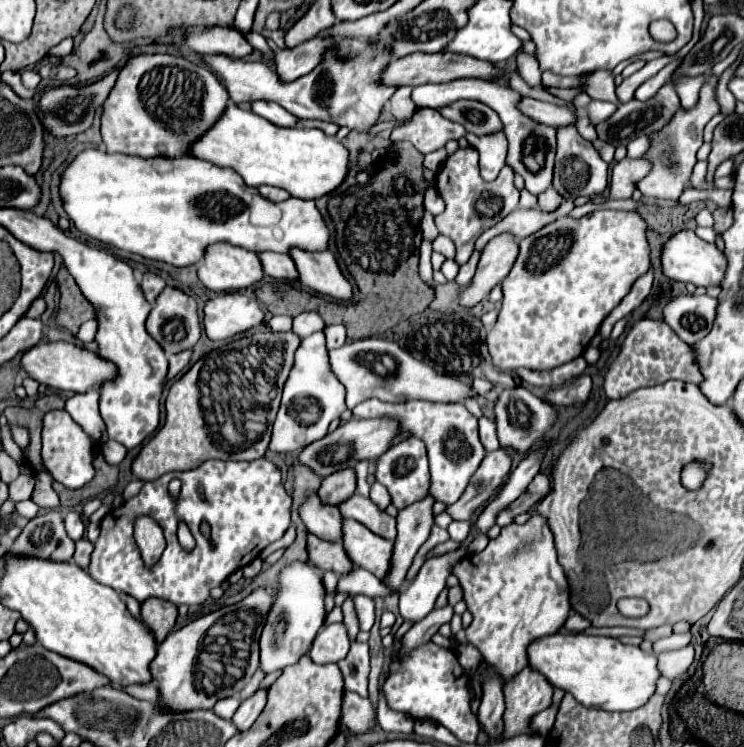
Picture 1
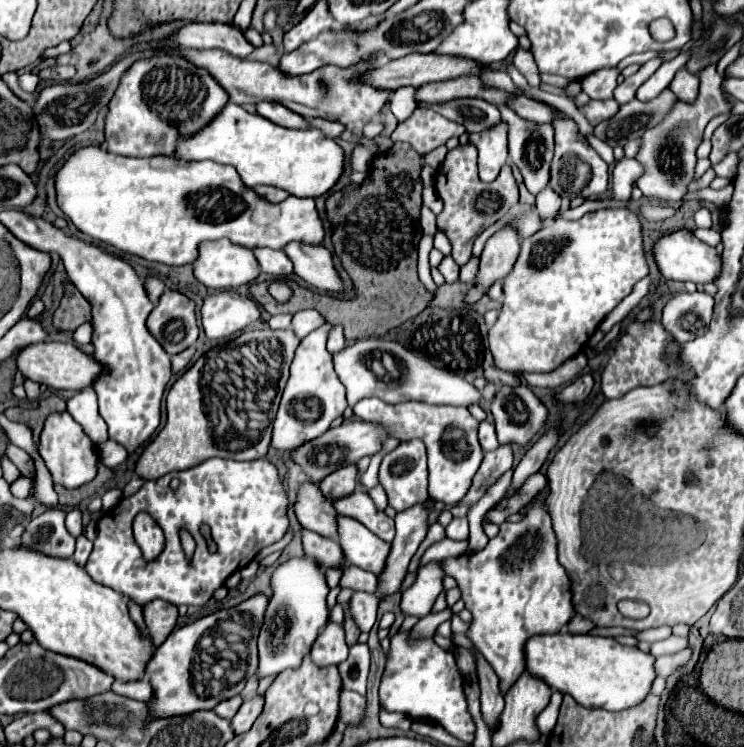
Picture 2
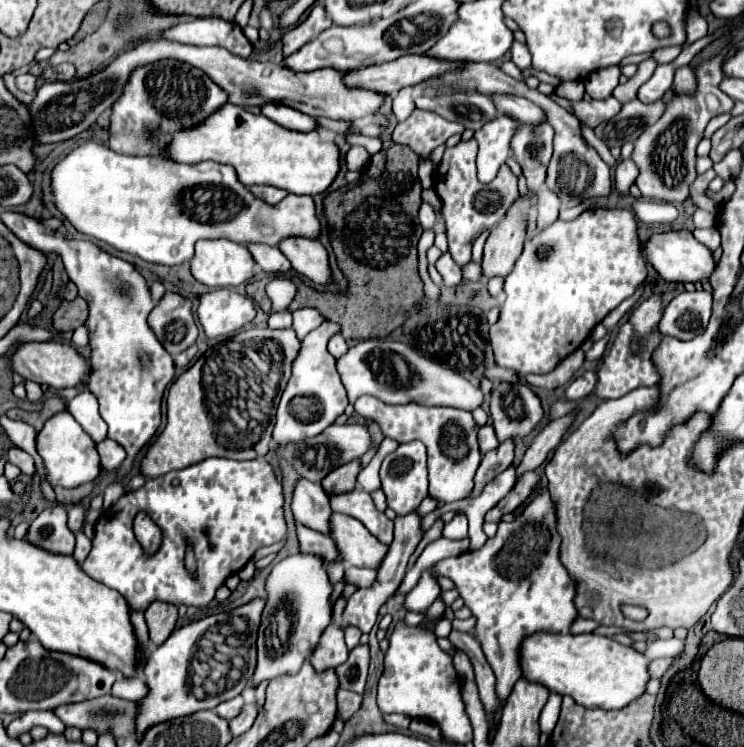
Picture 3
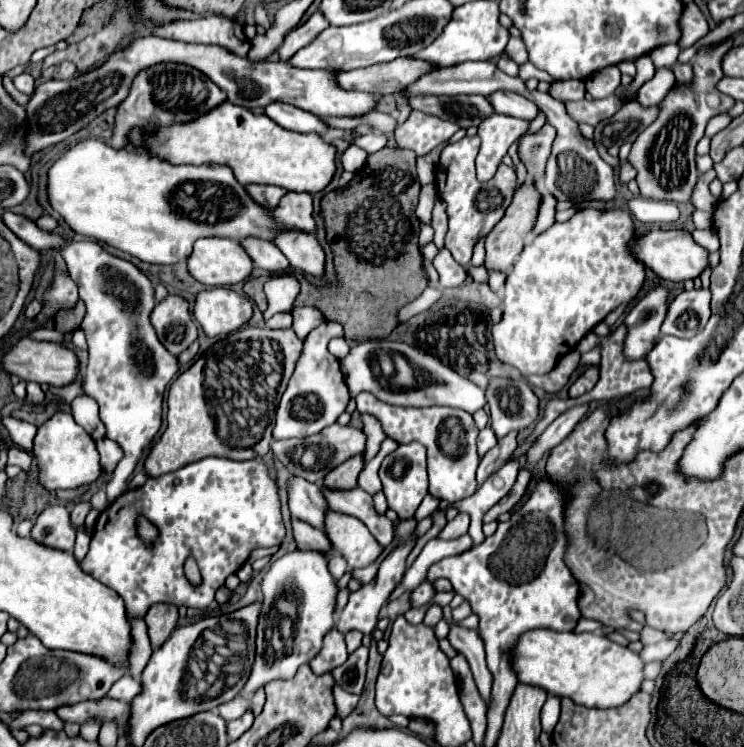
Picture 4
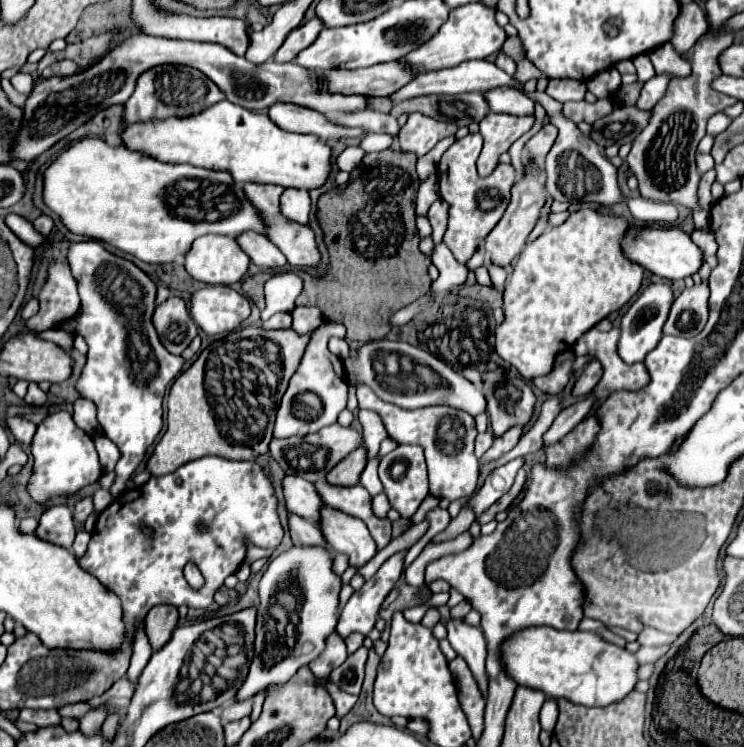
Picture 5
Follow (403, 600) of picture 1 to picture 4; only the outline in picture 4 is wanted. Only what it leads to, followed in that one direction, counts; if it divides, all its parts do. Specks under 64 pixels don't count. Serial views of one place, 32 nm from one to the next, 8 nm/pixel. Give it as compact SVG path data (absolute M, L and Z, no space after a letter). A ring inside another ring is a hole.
M424 580L424 582L412 592L412 606L424 606L424 604L428 604L434 594L436 594L436 590L432 588L432 582Z

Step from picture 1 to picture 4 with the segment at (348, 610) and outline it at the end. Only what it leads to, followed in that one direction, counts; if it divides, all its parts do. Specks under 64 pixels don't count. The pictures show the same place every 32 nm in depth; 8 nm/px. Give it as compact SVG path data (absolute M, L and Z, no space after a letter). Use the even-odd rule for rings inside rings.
M352 630L345 635L345 642L349 654L362 645L362 637L363 634L356 630Z

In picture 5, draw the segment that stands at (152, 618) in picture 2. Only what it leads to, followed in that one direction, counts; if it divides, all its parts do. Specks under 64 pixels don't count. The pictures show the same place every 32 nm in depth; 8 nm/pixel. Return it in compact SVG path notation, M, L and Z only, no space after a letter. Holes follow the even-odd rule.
M156 606L148 612L148 616L144 618L144 628L152 650L160 650L170 640L176 624L178 624L176 606Z

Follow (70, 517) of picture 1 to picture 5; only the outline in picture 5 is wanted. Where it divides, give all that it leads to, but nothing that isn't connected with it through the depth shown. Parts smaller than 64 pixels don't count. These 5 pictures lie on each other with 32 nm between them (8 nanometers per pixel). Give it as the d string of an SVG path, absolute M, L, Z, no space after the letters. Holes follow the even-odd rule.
M92 496L78 500L78 502L74 504L74 520L76 520L78 524L82 524L82 522L84 522L84 520L86 520L86 518L92 514L92 510L94 510Z

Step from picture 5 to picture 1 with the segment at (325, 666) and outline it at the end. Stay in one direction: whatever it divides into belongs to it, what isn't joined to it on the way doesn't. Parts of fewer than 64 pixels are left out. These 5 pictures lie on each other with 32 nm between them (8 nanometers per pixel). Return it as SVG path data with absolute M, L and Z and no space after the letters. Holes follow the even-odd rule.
M328 624L318 632L310 650L310 658L316 664L332 664L342 660L348 654L348 648L350 642L344 624Z

